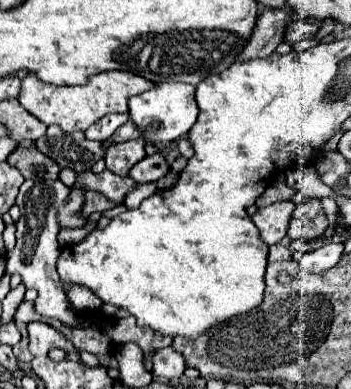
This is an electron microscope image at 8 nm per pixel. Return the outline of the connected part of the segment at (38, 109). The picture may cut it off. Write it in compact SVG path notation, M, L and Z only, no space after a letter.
M107 71L93 75L85 85L53 85L43 83L35 79L35 75L27 75L21 83L19 103L33 113L37 119L41 119L45 125L59 125L63 131L85 131L93 123L97 123L107 113L127 113L129 97L139 95L143 91L149 91L155 87L153 81L143 79L141 75L129 73L129 71Z

